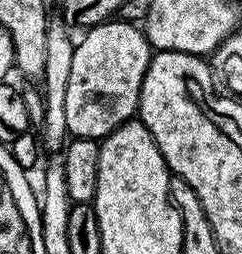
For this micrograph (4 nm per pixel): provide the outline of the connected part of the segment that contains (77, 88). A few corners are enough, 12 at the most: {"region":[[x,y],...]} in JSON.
{"region":[[107,21],[75,46],[69,134],[103,140],[135,118],[152,48]]}

